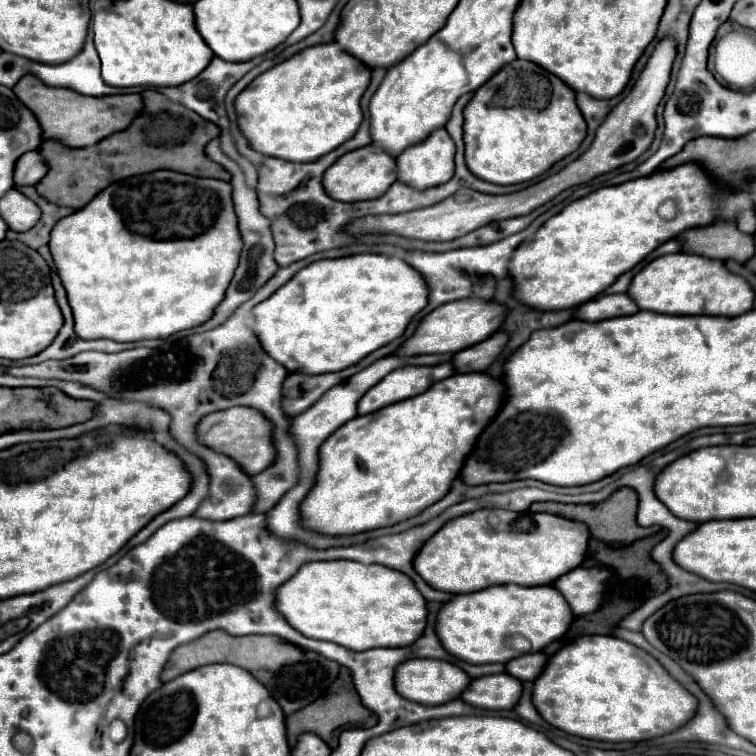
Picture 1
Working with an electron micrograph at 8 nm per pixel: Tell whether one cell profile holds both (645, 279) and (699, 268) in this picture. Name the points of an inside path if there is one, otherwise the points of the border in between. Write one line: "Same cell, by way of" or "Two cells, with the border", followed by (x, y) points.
Same cell, by way of (669, 267), (694, 261)

